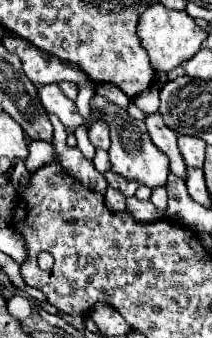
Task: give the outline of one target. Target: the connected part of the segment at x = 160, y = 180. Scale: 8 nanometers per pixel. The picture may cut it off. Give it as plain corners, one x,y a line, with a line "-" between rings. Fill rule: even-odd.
95,95
91,99
91,105
105,109
105,117
101,117
101,119
107,121
107,125
111,127
111,149
109,149
111,171
117,175
123,175
125,179
135,179
141,185
147,185
151,189
165,187
167,175
169,175
169,157
153,145
145,123
129,117
129,113
125,109
121,109
113,103
107,103
101,95

